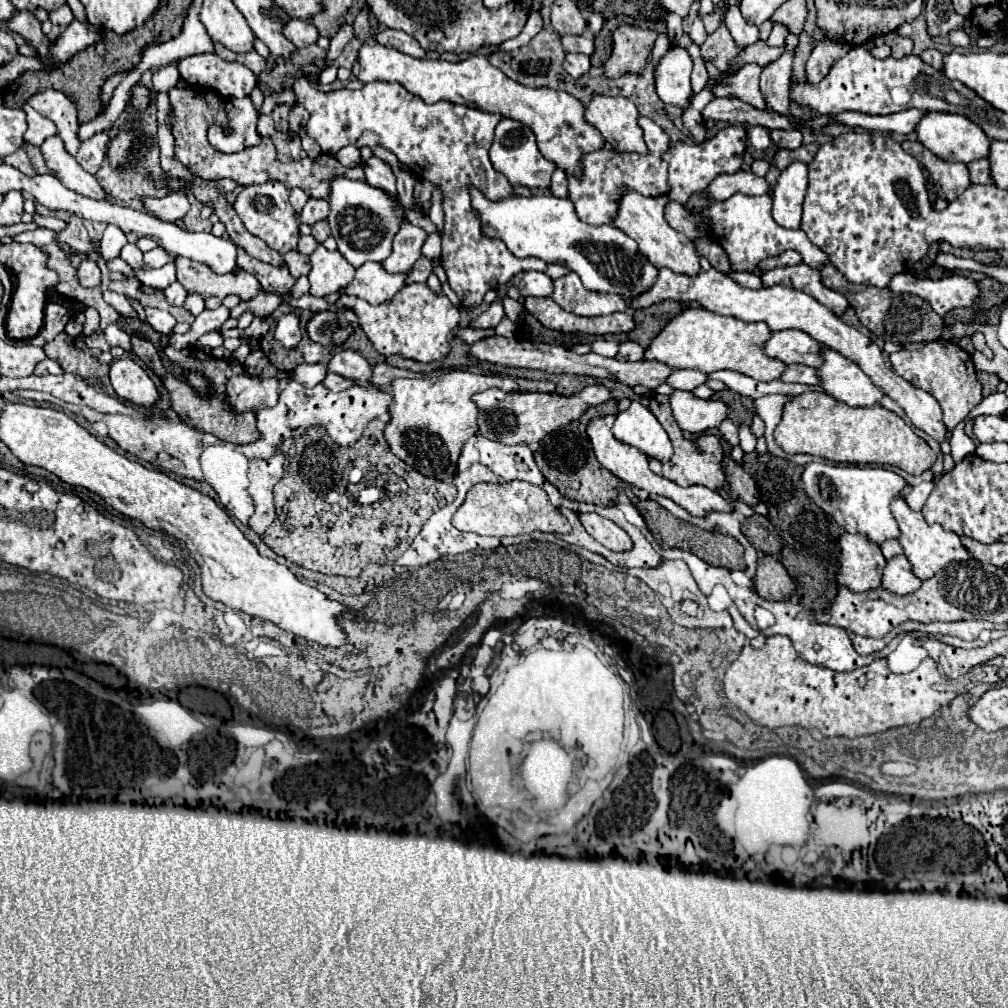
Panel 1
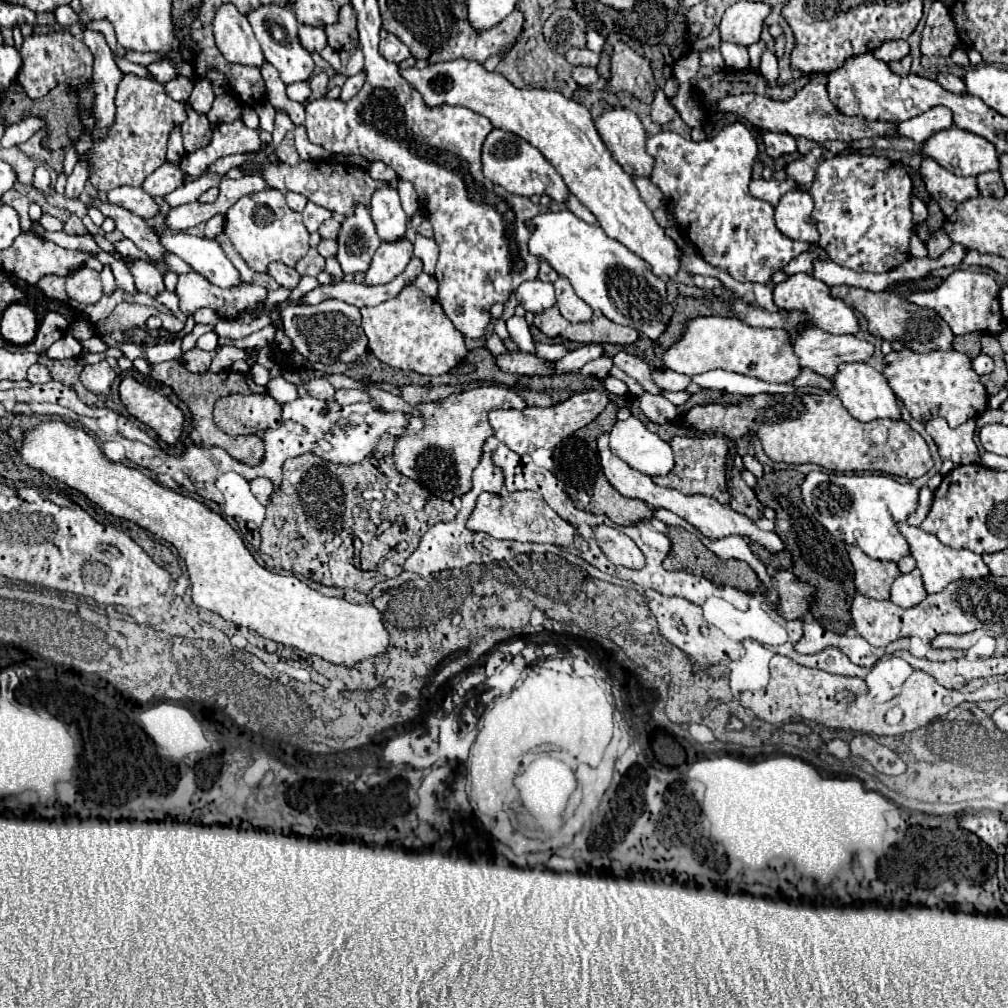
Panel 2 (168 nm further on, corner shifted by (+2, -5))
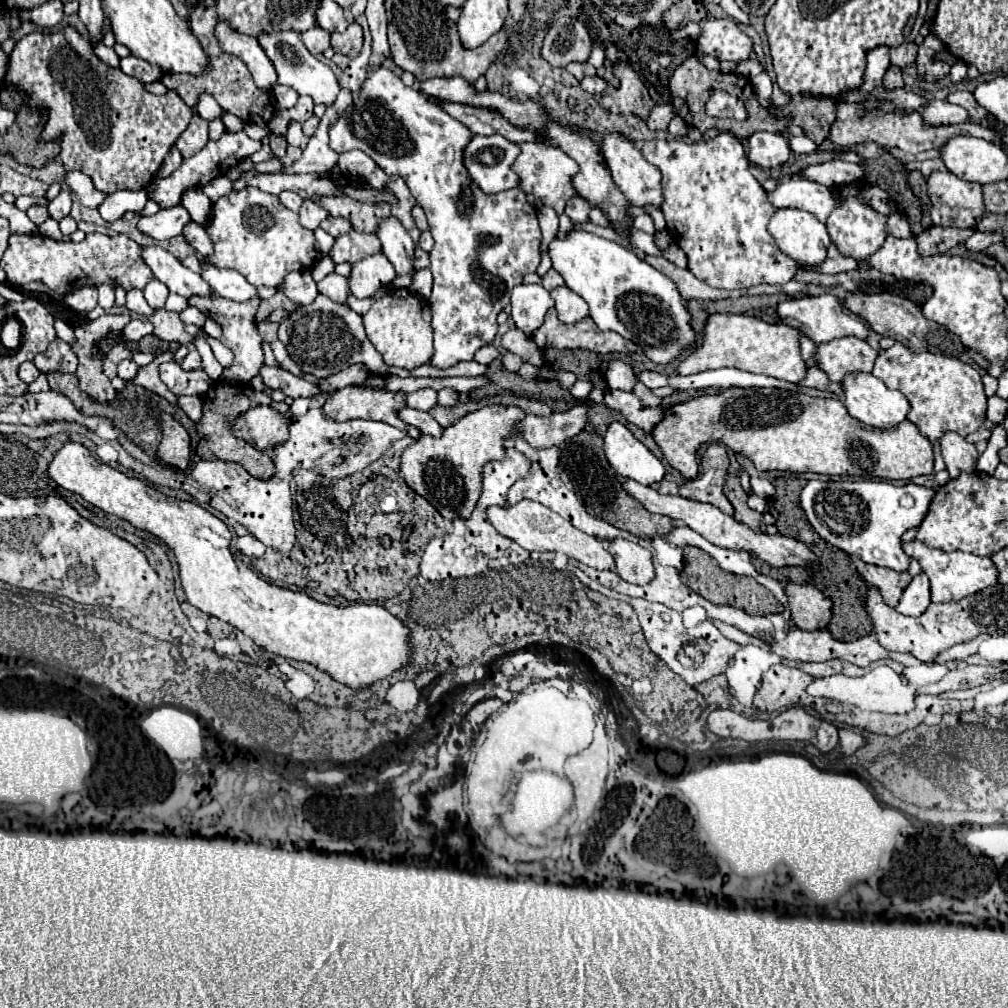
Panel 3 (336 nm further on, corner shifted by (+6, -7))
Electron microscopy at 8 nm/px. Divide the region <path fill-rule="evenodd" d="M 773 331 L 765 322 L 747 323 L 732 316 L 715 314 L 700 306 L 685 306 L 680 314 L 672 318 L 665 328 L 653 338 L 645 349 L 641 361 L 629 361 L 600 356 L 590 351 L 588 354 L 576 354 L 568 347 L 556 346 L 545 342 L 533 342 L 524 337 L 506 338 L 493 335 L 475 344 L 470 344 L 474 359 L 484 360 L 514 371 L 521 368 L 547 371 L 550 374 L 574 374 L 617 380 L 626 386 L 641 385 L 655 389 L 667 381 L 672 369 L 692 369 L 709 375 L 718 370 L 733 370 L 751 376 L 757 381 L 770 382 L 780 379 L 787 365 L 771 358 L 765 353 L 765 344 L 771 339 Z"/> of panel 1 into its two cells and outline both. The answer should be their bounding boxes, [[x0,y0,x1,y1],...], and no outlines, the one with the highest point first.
[[644,306,787,382],[470,335,672,389]]

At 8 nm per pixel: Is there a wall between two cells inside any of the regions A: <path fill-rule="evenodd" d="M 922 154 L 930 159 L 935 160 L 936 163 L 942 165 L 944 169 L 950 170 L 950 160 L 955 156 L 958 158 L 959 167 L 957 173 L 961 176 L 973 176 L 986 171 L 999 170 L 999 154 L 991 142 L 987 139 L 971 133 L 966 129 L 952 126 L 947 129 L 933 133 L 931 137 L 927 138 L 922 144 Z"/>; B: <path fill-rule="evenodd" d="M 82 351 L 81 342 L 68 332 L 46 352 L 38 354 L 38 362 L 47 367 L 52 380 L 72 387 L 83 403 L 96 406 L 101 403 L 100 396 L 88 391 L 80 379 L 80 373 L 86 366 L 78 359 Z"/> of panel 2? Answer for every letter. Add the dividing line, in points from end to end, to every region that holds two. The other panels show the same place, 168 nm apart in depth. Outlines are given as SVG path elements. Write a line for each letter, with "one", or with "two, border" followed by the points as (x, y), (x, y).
A: one
B: two, border (45, 352), (50, 358), (58, 360), (73, 356), (77, 358)

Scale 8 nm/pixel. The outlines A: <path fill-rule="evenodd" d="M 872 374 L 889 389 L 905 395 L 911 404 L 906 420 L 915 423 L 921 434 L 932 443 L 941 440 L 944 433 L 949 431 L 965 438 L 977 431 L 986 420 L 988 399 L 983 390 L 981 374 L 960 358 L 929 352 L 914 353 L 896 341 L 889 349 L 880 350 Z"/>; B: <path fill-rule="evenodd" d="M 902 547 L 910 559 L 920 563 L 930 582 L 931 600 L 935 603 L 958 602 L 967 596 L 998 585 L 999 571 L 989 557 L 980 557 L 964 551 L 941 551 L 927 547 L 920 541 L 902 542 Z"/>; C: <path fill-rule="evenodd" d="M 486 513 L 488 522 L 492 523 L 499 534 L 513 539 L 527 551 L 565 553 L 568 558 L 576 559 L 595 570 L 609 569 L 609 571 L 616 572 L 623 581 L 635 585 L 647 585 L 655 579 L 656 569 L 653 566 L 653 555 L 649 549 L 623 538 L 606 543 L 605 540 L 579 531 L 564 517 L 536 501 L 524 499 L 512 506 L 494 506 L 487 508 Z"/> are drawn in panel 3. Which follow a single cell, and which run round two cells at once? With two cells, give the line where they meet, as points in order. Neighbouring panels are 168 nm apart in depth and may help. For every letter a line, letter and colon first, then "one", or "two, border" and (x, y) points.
A: one
B: one
C: two, border (607, 543), (606, 548), (614, 560), (616, 571)

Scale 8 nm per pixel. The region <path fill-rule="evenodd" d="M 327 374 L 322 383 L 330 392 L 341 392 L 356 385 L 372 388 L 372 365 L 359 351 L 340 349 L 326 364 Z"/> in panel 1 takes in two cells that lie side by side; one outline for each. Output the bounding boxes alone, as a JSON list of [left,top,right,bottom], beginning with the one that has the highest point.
[[326,349,375,388],[322,373,353,392]]

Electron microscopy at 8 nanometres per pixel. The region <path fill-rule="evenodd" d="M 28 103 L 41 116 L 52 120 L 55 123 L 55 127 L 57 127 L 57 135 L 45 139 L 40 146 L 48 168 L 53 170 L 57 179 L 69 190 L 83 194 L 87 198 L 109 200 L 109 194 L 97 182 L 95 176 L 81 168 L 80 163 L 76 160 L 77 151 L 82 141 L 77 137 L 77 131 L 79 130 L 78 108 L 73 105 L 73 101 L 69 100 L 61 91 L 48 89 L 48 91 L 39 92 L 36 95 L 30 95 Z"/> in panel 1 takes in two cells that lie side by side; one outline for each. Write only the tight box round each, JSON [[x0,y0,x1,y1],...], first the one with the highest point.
[[29,89,81,157],[41,135,109,200]]

